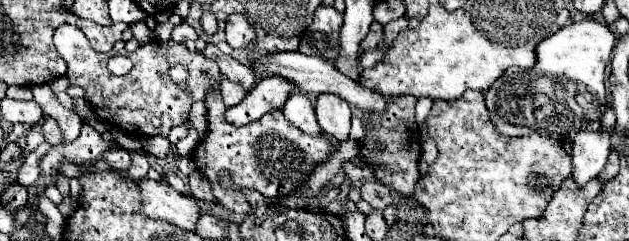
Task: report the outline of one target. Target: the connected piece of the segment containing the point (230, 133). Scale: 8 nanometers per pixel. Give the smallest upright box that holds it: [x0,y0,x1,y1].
[190,88,334,212]

